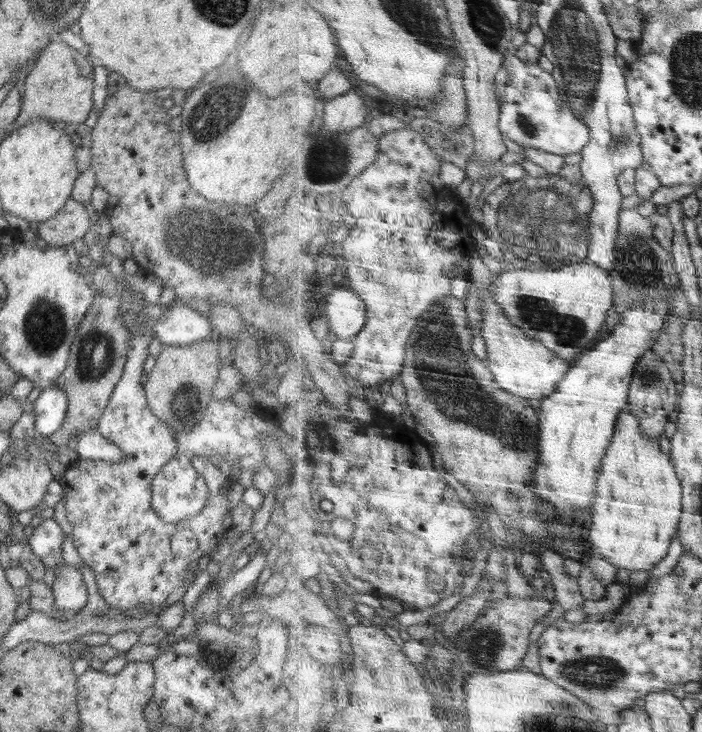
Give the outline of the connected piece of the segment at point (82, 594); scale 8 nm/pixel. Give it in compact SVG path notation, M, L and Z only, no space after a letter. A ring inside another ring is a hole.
M66 564L56 571L51 588L55 607L66 612L66 617L74 615L74 612L86 606L89 592L81 570L76 565Z

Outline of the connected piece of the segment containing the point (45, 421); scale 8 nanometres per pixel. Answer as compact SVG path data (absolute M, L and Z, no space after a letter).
M57 386L44 389L33 404L38 438L48 439L64 423L68 407L66 394Z

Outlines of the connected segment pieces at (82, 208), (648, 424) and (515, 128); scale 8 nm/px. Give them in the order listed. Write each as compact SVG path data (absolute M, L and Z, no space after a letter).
M70 198L54 217L39 224L36 236L44 239L52 247L72 245L88 232L89 217L86 206Z
M652 349L648 350L638 361L636 367L636 377L632 382L630 402L628 410L640 418L640 424L646 431L646 436L654 442L660 441L666 432L666 426L670 422L670 416L674 412L680 411L681 405L681 385L674 380L670 367L666 364L662 356Z
M512 51L507 52L503 68L509 71L499 124L503 134L522 147L539 148L562 156L581 153L591 141L590 127L562 99L562 90L552 73L539 63L529 64L520 60Z

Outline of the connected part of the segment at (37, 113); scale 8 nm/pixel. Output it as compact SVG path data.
M58 40L48 44L26 69L21 88L21 111L13 122L17 129L32 119L46 117L51 122L83 124L93 106L93 70L88 54Z

